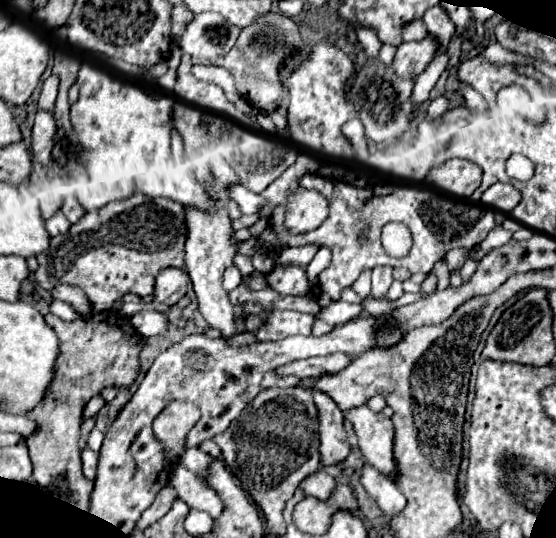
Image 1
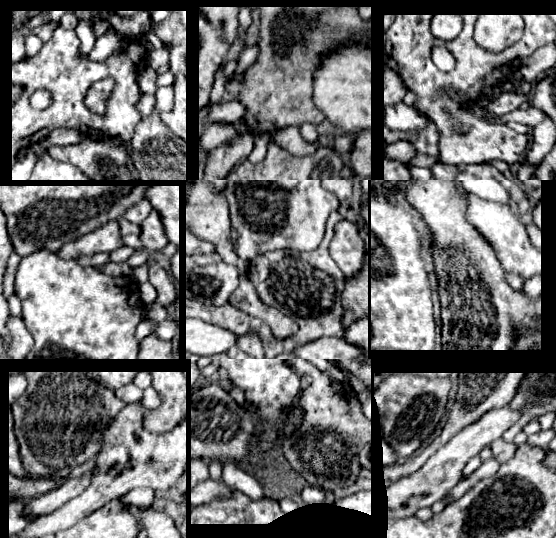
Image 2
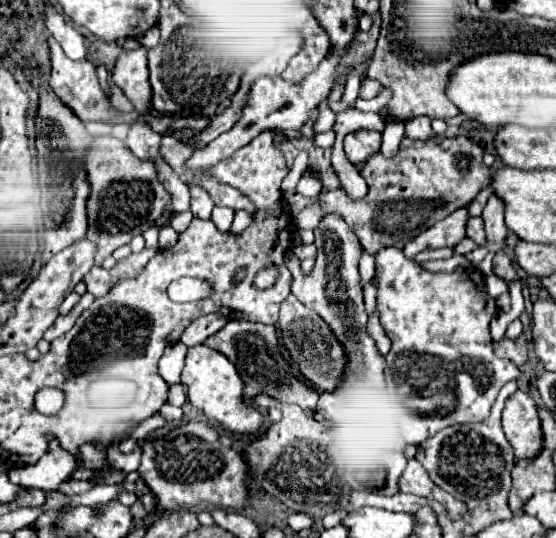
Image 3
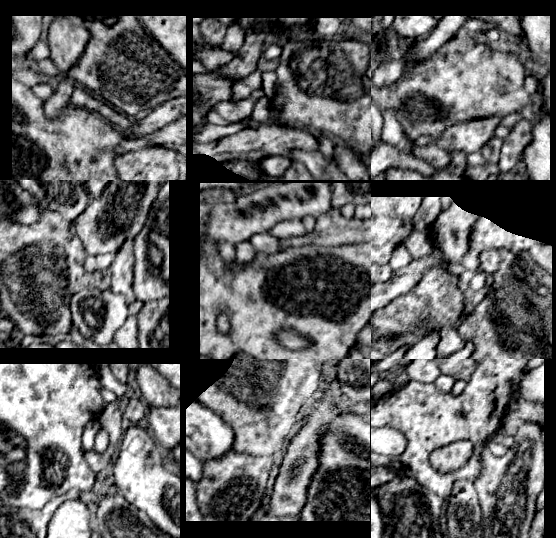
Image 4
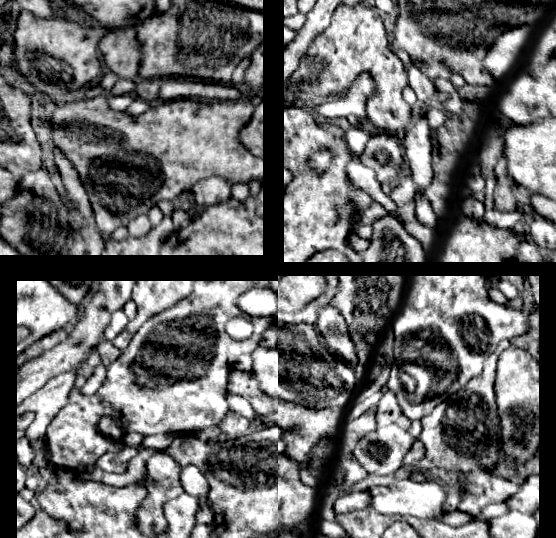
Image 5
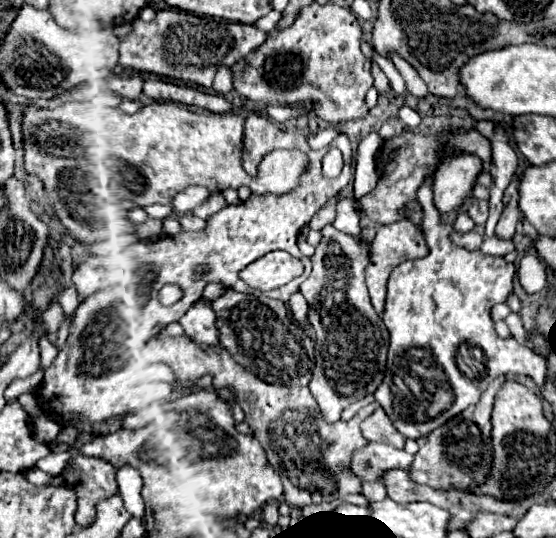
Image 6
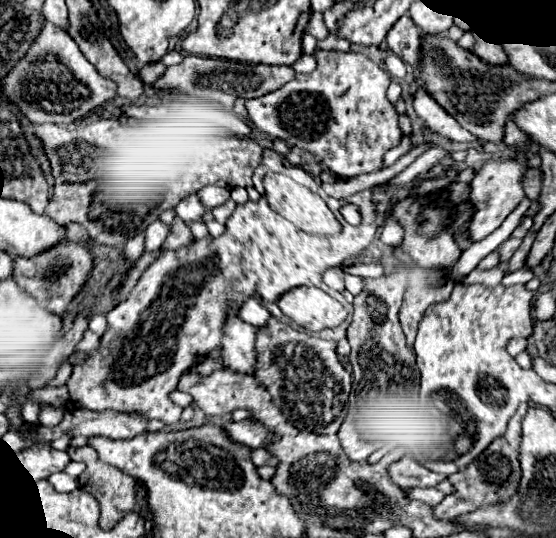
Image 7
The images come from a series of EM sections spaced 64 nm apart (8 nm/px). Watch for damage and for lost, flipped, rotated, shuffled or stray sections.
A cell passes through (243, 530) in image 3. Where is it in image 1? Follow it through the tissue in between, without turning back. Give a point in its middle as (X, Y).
(367, 37)

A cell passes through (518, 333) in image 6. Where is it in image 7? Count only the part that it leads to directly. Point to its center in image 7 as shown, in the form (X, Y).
(551, 373)

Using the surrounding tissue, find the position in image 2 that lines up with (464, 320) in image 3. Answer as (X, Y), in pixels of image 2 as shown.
(113, 321)

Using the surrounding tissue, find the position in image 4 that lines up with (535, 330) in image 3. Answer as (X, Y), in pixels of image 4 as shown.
(117, 447)

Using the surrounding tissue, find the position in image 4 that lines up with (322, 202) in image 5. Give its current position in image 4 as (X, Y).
(492, 400)

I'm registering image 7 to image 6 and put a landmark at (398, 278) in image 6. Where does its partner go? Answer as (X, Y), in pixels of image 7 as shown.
(424, 319)

